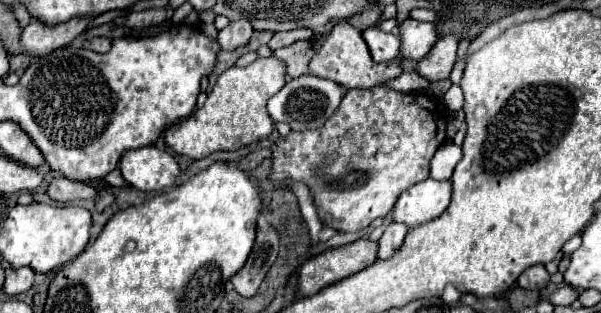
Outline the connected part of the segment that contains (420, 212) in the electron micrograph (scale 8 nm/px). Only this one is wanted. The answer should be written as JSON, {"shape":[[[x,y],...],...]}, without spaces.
{"shape":[[[424,179],[398,197],[392,209],[392,221],[404,223],[406,227],[416,227],[426,221],[432,221],[446,211],[446,207],[450,205],[450,195],[450,181]]]}

